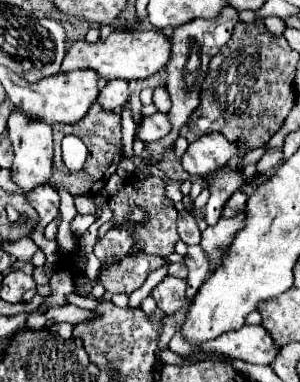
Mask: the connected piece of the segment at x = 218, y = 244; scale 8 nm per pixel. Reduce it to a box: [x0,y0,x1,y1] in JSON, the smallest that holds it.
[200,211,244,269]

